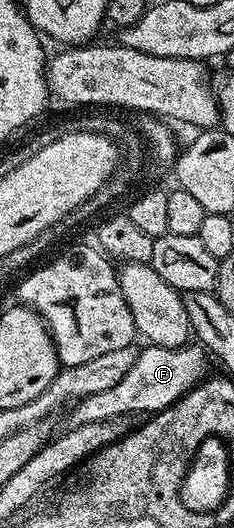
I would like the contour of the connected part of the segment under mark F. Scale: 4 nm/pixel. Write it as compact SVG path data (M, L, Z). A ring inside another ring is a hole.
M200 344L162 348L161 346L145 345L136 356L134 368L109 388L106 392L94 392L94 396L86 396L71 407L67 425L74 427L91 424L94 421L110 421L121 419L126 414L140 414L151 416L161 410L167 410L179 402L193 386L199 386L201 381L209 377L208 360L210 354Z

